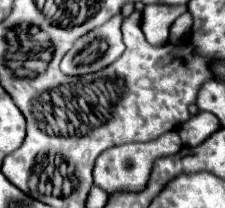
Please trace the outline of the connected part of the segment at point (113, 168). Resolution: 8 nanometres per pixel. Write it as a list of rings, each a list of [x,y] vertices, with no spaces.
[[[170,130],[166,134],[162,134],[156,140],[150,142],[132,142],[132,144],[122,144],[122,146],[112,146],[108,150],[104,150],[94,166],[94,184],[100,186],[102,190],[116,192],[116,190],[132,190],[138,192],[146,186],[148,182],[148,172],[152,170],[152,162],[160,156],[168,156],[172,152],[178,152],[182,148],[180,136],[176,130]]]

